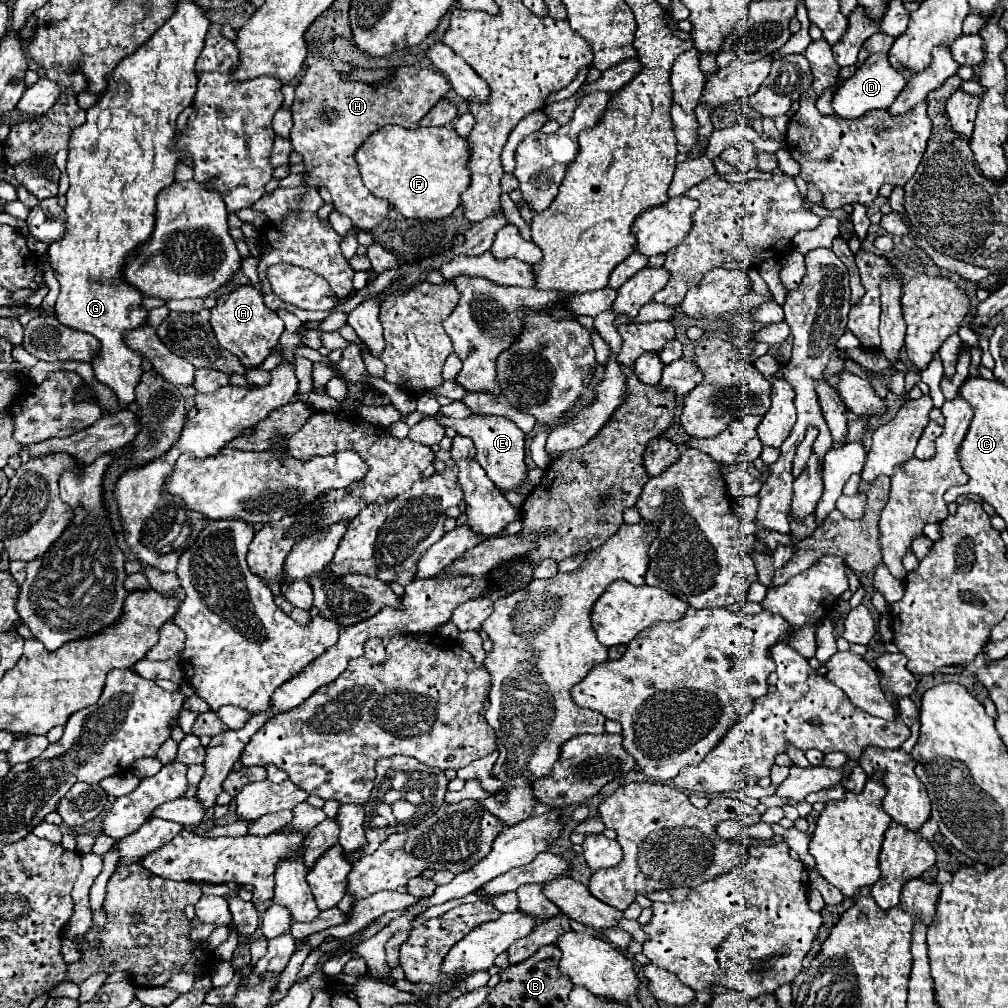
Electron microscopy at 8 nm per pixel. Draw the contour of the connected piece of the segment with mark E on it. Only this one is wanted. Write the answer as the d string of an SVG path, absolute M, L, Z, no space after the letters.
M428 415L430 419L438 421L442 427L456 429L458 435L470 437L476 447L476 461L482 465L486 475L498 489L516 489L526 481L526 465L524 465L524 433L516 427L514 421L508 417L498 415L470 415L464 419L454 419L446 415Z

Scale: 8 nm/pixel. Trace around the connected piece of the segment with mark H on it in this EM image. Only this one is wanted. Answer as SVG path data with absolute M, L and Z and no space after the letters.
M318 59L308 67L306 75L296 87L296 99L292 103L294 127L290 141L296 153L302 155L306 171L302 173L306 187L326 187L332 195L334 209L340 215L350 217L354 227L364 231L382 223L388 213L388 201L374 197L362 183L354 153L364 139L384 125L416 127L416 123L440 101L450 85L448 81L430 69L416 67L390 67L390 77L378 83L364 83L350 79L358 67L336 59Z

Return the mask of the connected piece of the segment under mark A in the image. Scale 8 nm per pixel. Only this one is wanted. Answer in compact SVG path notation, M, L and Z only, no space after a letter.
M240 285L228 295L218 297L216 307L210 311L210 325L216 333L218 343L224 349L232 351L244 367L260 365L266 359L266 355L272 351L272 347L278 343L284 331L282 319L264 305L262 293L252 285Z

